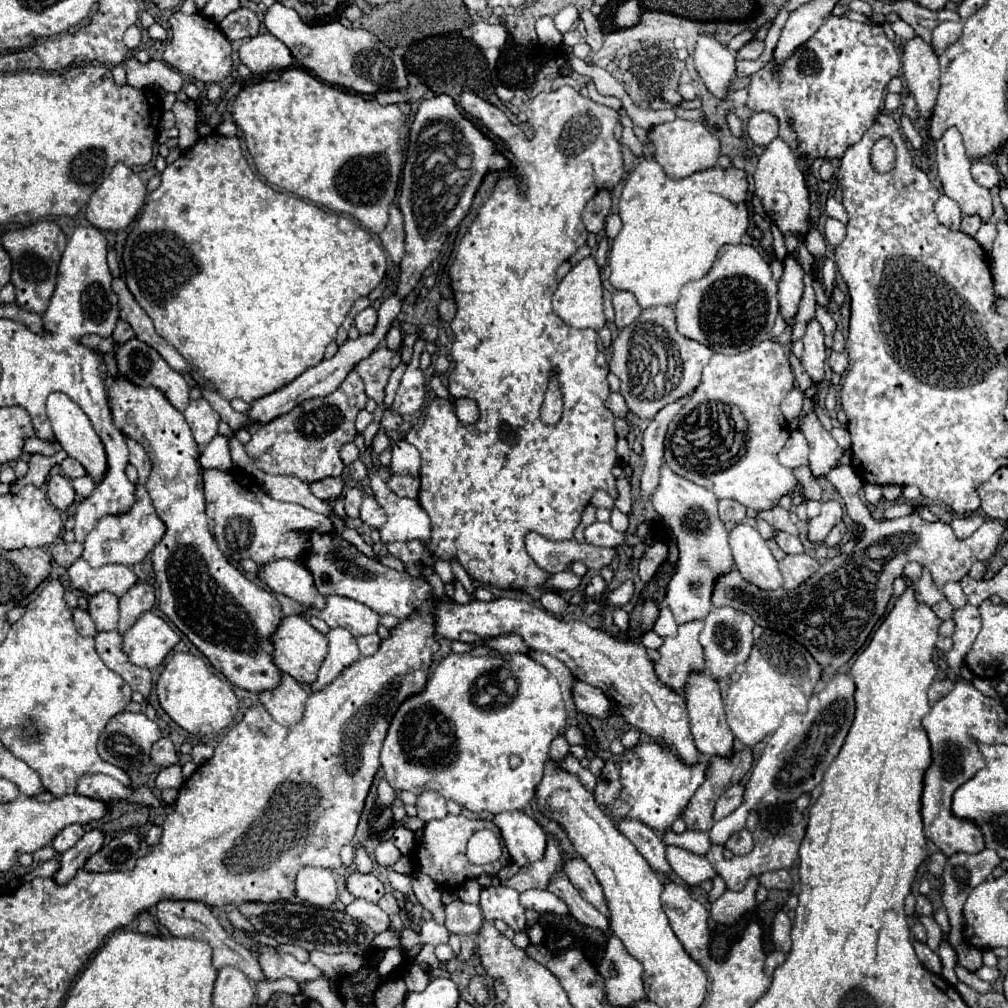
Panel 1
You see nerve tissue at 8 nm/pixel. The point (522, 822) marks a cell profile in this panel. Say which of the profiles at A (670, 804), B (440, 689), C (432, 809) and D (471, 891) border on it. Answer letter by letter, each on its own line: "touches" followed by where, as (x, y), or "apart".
A: apart
B: touches (509, 811)
C: apart
D: apart

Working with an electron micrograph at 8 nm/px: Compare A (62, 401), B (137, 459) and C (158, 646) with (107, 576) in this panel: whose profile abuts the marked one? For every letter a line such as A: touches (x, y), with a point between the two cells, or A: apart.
A: apart
B: apart
C: apart

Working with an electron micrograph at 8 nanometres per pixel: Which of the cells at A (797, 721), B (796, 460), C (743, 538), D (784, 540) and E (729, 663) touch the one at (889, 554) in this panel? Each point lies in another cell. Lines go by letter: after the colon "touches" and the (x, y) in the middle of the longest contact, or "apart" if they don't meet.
A: touches (834, 675)
B: apart
C: touches (754, 583)
D: apart
E: touches (737, 611)

